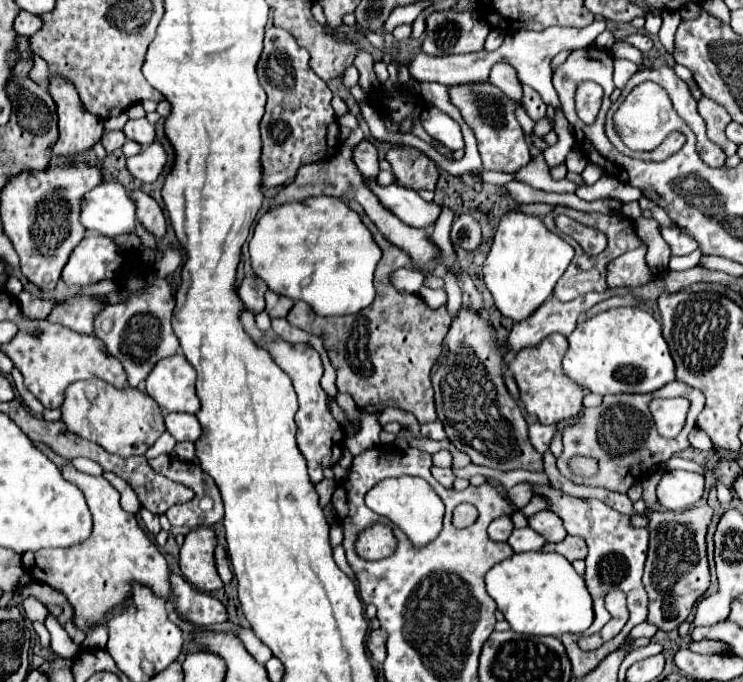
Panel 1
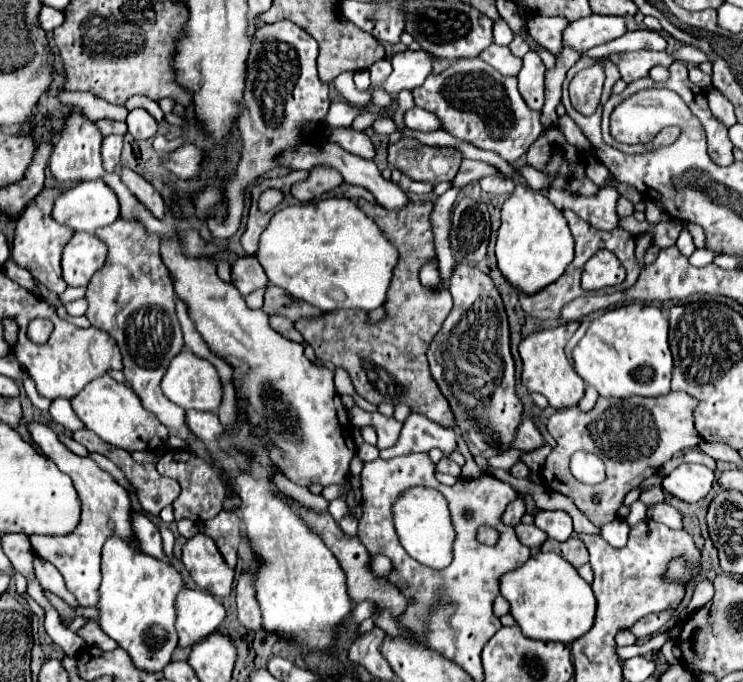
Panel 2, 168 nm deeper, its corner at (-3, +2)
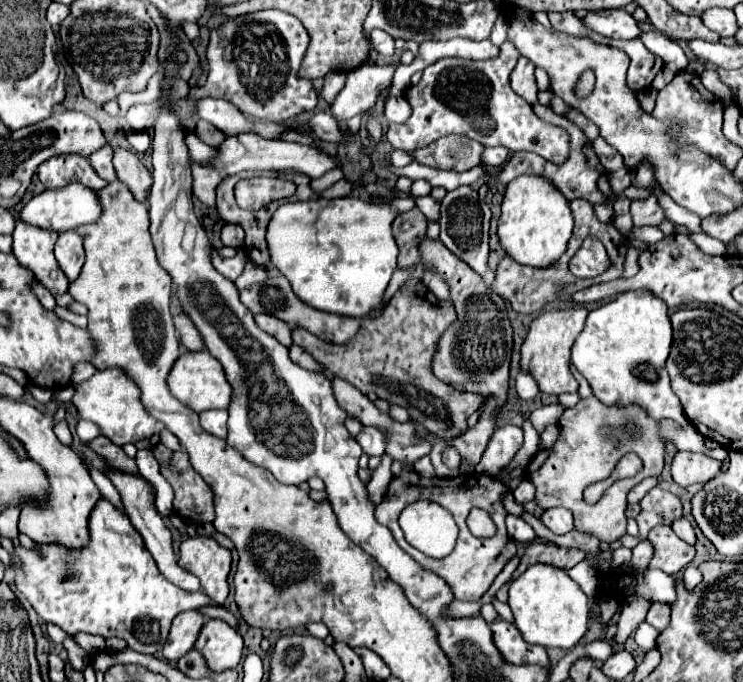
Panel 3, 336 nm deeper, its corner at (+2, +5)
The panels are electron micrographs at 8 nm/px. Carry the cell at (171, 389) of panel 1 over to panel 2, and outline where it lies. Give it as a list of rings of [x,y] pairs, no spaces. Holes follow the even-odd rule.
[[[182,350],[180,354],[176,354],[170,364],[168,364],[168,370],[162,378],[162,392],[168,400],[172,400],[176,406],[188,410],[208,410],[208,412],[216,412],[220,402],[222,402],[222,384],[220,384],[220,378],[218,378],[218,372],[216,368],[204,360],[204,358],[198,358],[194,352],[190,350]]]

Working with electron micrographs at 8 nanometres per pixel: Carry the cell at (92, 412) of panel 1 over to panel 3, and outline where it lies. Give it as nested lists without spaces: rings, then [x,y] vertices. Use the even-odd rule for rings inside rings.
[[[119,367],[97,371],[91,379],[77,385],[73,395],[73,405],[77,407],[81,419],[97,423],[103,435],[117,445],[133,443],[137,449],[153,449],[159,443],[161,429],[165,427],[161,421],[157,421],[145,411],[137,383],[133,383],[133,379],[125,375],[123,369]]]

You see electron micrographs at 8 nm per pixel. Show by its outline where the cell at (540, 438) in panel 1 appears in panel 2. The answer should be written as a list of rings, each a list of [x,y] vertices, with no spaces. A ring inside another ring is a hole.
[[[530,418],[522,420],[522,424],[518,428],[518,436],[516,436],[512,446],[520,448],[520,450],[536,450],[536,448],[544,446],[544,438]]]

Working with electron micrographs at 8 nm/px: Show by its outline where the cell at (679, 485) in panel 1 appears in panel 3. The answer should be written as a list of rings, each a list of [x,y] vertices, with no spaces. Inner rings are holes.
[[[677,451],[671,465],[673,479],[681,487],[693,483],[705,483],[713,479],[719,471],[721,471],[721,461],[705,453],[691,453],[691,451]]]

